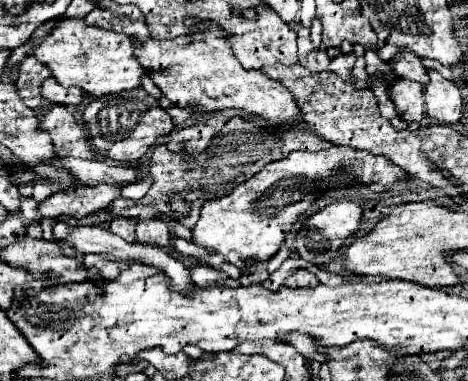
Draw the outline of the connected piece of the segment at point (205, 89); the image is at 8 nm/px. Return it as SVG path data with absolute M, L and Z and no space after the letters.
M215 24L205 32L193 32L175 40L149 38L141 46L137 46L137 60L147 70L173 70L171 76L153 76L153 80L161 88L161 92L183 110L211 116L217 110L233 108L259 116L273 126L297 126L299 122L303 122L303 112L291 92L281 82L271 80L259 70L245 70L231 50L231 36Z

